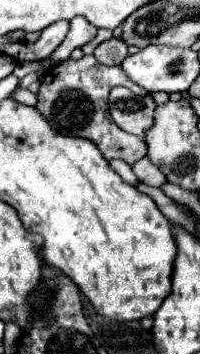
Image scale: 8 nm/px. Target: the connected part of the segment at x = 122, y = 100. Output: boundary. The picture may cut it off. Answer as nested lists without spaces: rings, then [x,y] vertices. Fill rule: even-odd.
[[[113,87],[109,95],[109,111],[113,121],[141,139],[149,127],[153,127],[153,113],[155,113],[155,99],[151,95],[133,95],[127,87]]]

